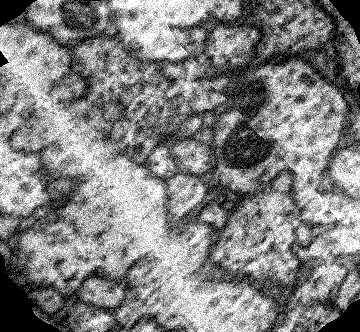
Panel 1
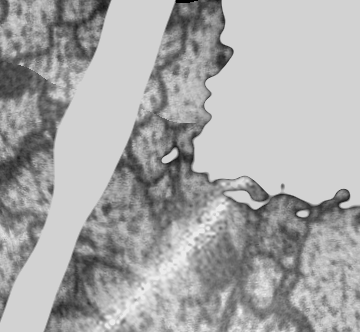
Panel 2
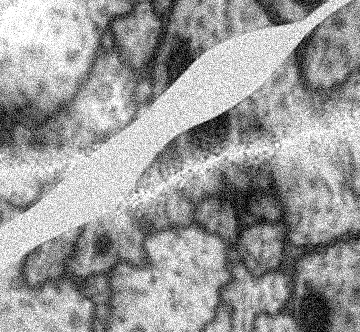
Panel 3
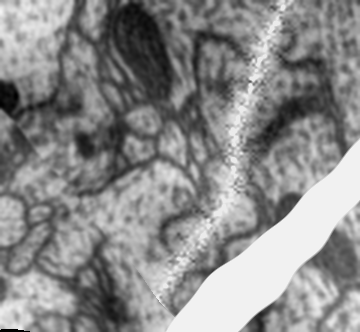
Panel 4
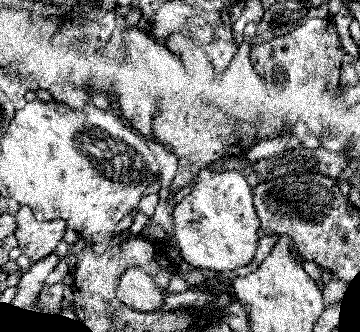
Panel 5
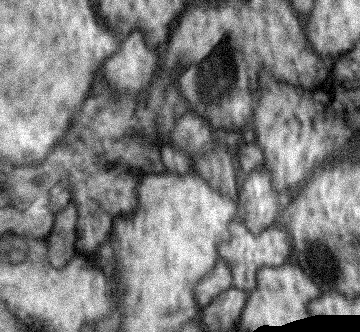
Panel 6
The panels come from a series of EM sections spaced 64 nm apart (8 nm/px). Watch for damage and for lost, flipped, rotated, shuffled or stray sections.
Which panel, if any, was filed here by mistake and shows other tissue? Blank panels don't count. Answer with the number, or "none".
5

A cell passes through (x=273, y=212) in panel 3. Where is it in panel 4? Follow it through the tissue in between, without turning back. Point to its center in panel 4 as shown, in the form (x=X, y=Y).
(x=199, y=153)

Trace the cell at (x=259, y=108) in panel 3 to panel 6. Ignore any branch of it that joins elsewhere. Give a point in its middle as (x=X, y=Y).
(x=256, y=24)

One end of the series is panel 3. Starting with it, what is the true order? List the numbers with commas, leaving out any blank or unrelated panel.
3, 6, 1, 2, 4

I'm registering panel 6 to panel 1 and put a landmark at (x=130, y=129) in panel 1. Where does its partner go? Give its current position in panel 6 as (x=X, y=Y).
(x=128, y=157)

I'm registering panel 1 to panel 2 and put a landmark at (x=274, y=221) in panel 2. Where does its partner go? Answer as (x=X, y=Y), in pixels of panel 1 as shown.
(x=198, y=92)

